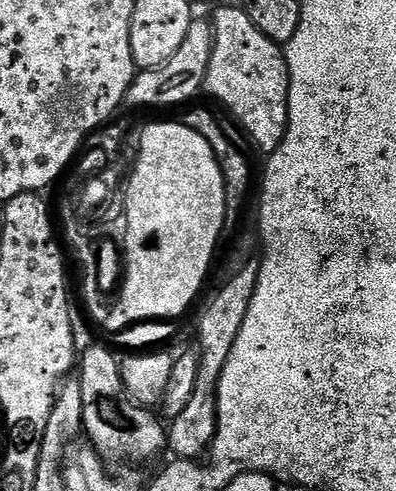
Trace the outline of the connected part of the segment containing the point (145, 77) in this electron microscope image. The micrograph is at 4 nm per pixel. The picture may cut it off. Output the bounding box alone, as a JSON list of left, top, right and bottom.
[127,17,213,106]

